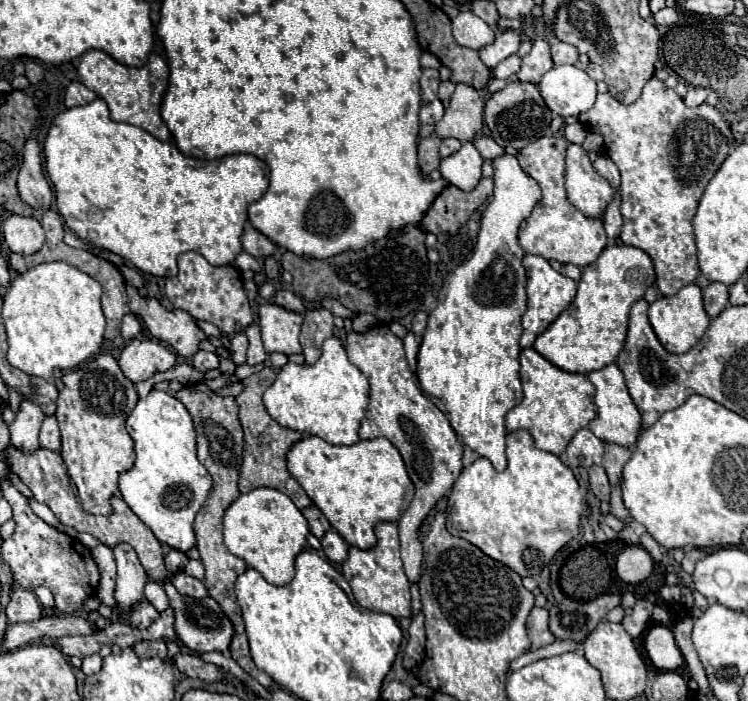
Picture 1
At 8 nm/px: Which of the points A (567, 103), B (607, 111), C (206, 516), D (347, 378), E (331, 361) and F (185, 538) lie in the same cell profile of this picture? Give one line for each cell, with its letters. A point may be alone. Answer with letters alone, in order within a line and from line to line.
A
B
C
D E
F

